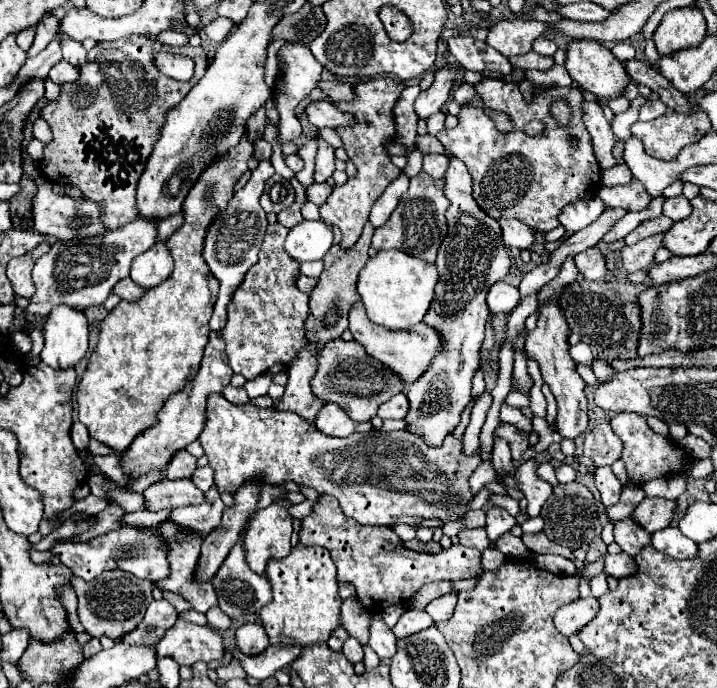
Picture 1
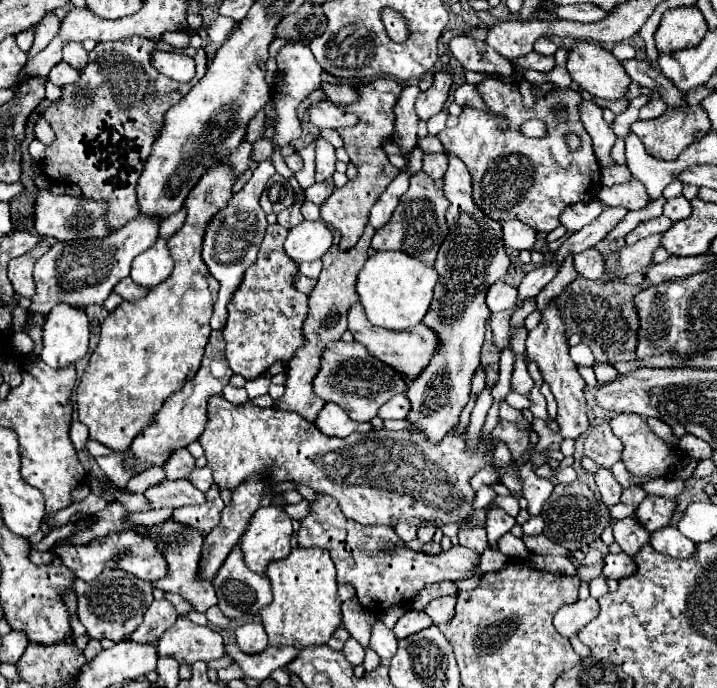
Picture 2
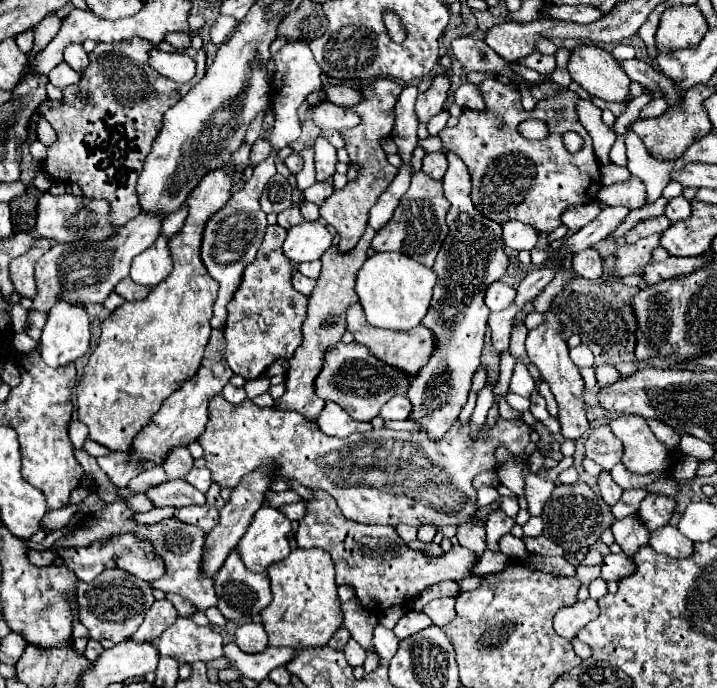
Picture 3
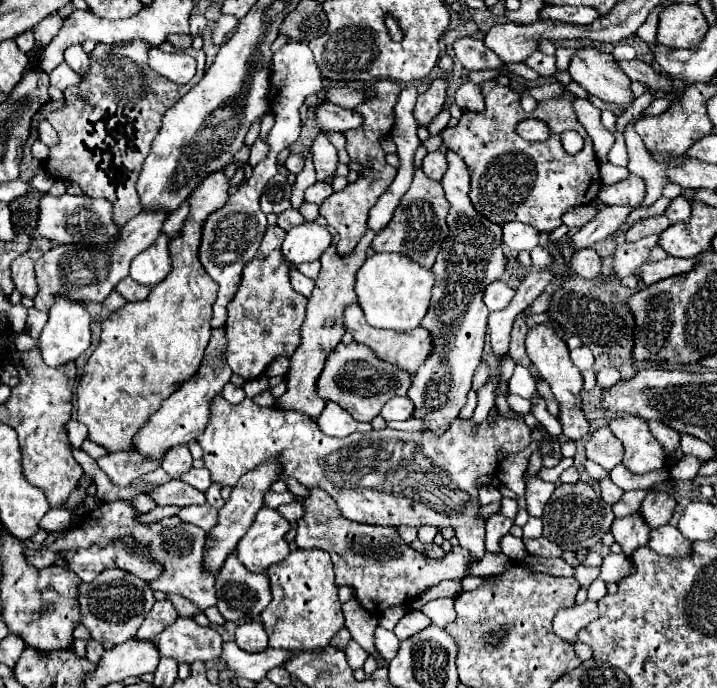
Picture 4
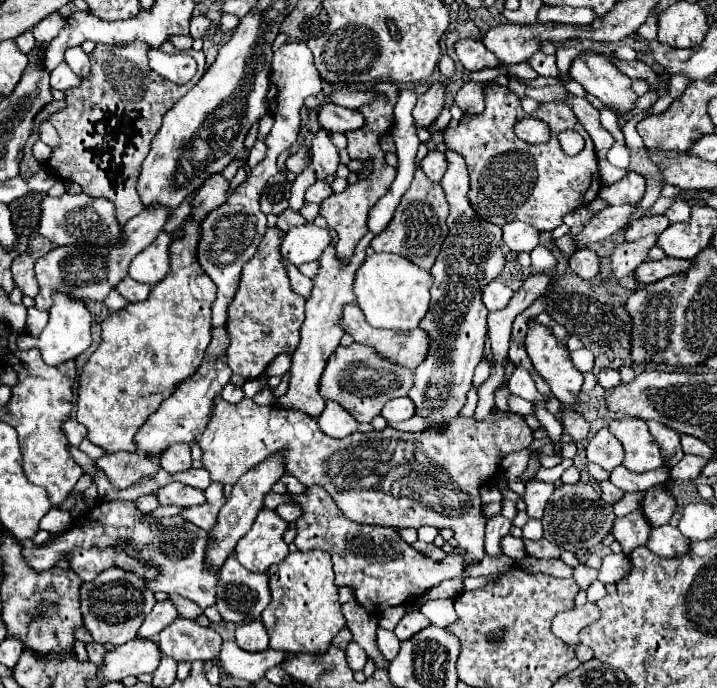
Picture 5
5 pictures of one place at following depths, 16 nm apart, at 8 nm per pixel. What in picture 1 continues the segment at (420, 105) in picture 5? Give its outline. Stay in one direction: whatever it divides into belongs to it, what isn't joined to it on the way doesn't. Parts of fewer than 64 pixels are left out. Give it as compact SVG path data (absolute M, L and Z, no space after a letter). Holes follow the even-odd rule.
M446 62L436 72L434 84L428 90L422 90L420 96L414 102L416 114L420 118L428 118L428 116L432 116L432 114L436 114L436 112L442 110L442 106L446 104L446 100L450 96L452 86L454 86L456 74L458 74L458 64L450 64L450 62Z

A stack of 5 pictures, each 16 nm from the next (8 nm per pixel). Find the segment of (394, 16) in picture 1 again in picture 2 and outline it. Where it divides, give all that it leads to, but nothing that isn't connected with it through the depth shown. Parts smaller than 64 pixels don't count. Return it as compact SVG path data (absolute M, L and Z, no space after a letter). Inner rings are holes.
M384 8L382 10L382 22L384 22L384 28L388 32L388 36L396 42L404 42L410 34L408 26L406 26L406 20L404 16L400 16L400 12L396 12L394 8Z

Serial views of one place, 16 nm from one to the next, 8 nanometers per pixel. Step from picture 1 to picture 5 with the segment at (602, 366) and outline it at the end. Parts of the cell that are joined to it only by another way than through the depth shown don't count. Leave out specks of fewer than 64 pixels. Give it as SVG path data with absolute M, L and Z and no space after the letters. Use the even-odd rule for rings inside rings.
M604 368L604 370L600 370L598 372L598 384L606 390L606 388L612 388L612 386L616 386L618 384L618 370L614 370L614 368Z

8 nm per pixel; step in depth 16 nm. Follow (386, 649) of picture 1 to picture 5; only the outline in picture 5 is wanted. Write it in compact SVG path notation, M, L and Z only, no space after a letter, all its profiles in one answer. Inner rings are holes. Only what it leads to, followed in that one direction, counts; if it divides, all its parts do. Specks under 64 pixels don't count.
M378 626L378 630L376 630L376 644L378 644L378 650L384 654L384 658L390 662L396 654L398 654L398 650L400 650L400 640L396 638L396 634L394 632L390 632L390 630L384 630L384 628L380 628Z

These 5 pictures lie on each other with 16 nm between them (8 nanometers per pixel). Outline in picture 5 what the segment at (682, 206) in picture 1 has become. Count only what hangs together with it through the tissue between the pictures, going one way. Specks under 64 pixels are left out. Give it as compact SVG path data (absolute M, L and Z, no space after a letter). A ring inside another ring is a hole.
M676 198L674 204L666 210L666 216L670 222L686 222L690 218L690 206L686 200Z

